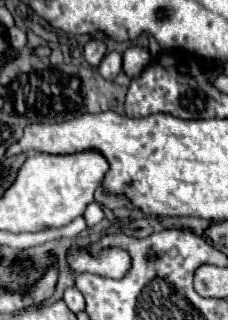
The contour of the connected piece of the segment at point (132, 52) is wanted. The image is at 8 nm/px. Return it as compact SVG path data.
M129 46L123 54L123 72L129 78L135 78L143 70L143 64L149 64L149 60L151 56L143 46Z

